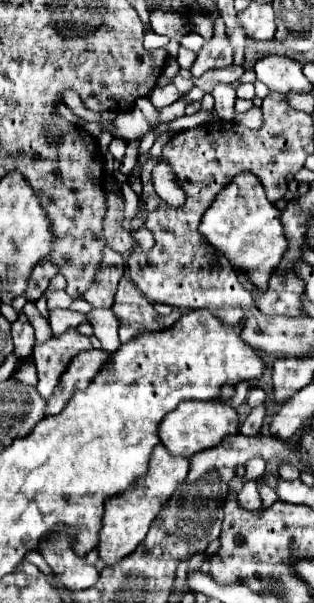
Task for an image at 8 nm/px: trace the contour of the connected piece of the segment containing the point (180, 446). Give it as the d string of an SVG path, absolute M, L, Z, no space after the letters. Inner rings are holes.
M185 401L177 405L177 409L173 409L173 413L169 413L169 417L165 417L165 421L161 421L159 425L159 437L167 451L171 455L181 455L187 459L203 449L219 445L225 435L235 433L239 433L237 411L215 401Z

